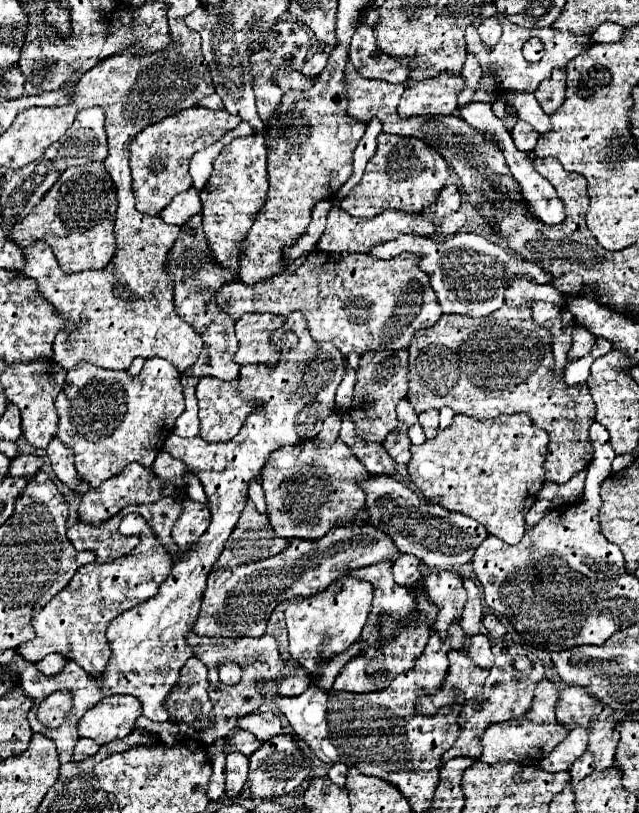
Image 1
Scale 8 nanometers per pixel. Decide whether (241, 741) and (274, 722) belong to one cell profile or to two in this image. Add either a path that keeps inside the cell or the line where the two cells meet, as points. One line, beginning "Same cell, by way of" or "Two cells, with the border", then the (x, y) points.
Two cells, with the border (241, 729), (252, 732), (259, 740), (261, 740), (262, 743)

